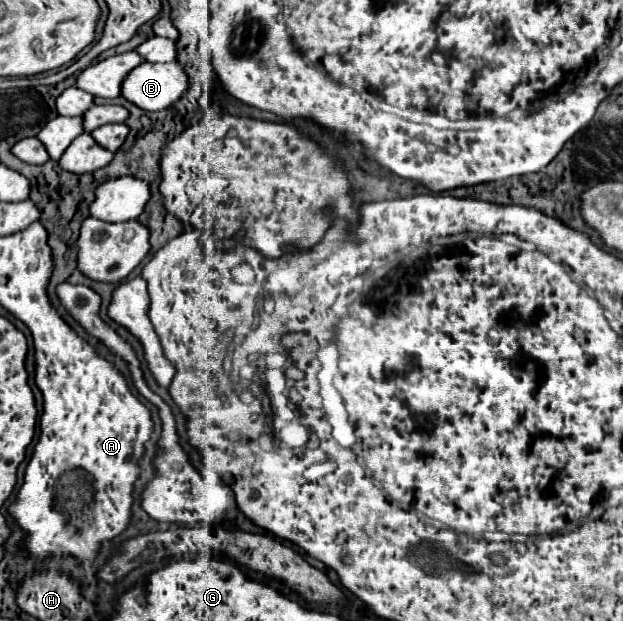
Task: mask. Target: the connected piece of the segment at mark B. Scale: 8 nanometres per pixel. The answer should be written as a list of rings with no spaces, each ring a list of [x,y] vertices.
[[[178,61],[142,63],[122,81],[122,97],[144,111],[162,111],[188,89],[188,77]]]

